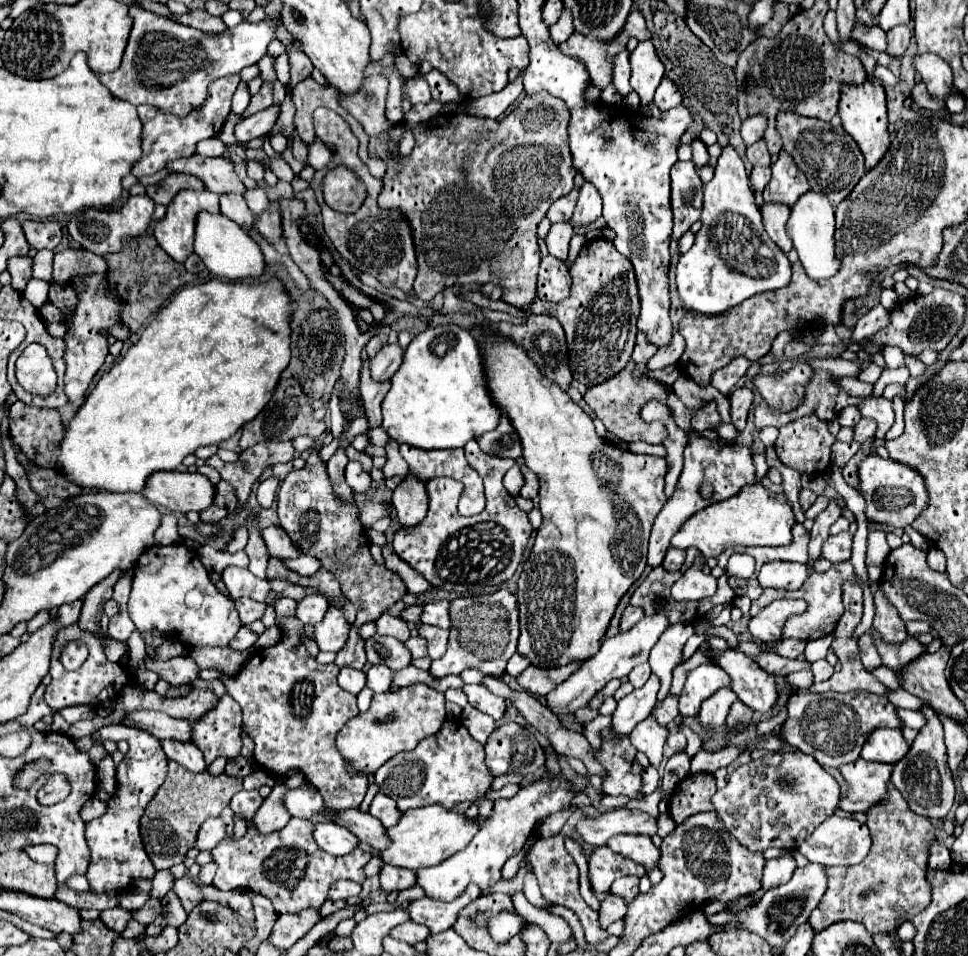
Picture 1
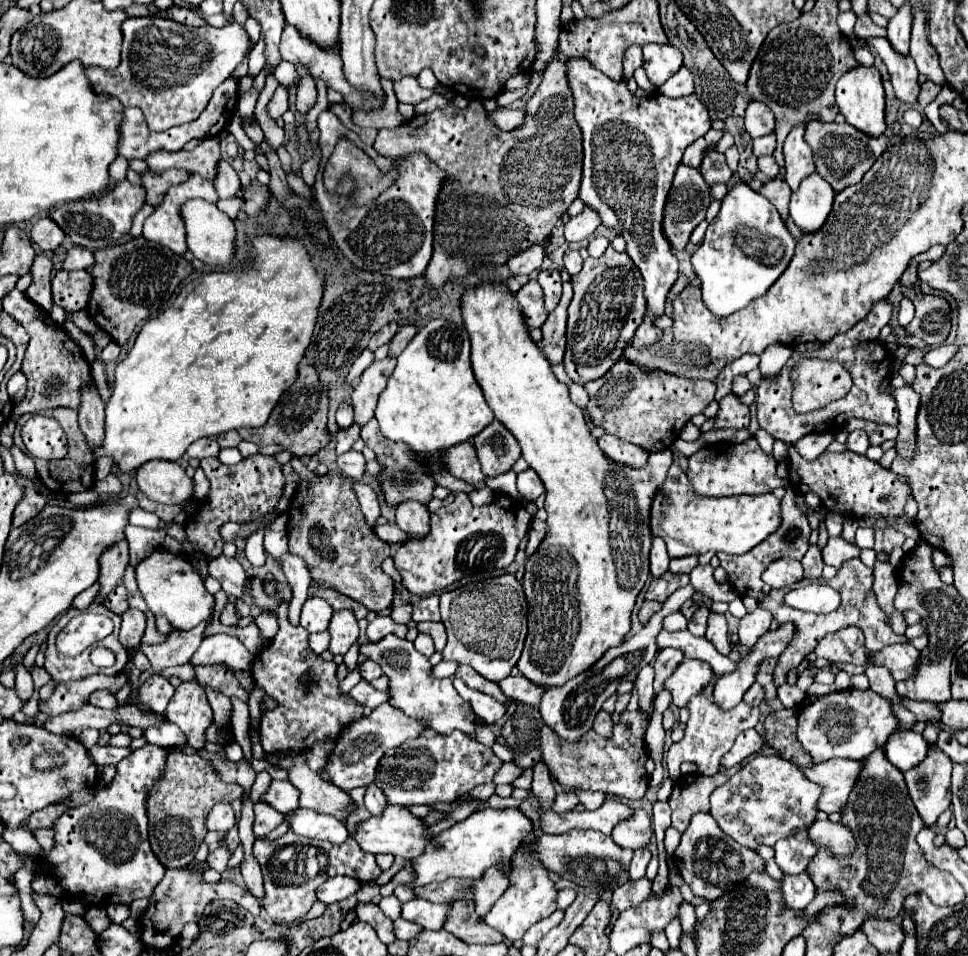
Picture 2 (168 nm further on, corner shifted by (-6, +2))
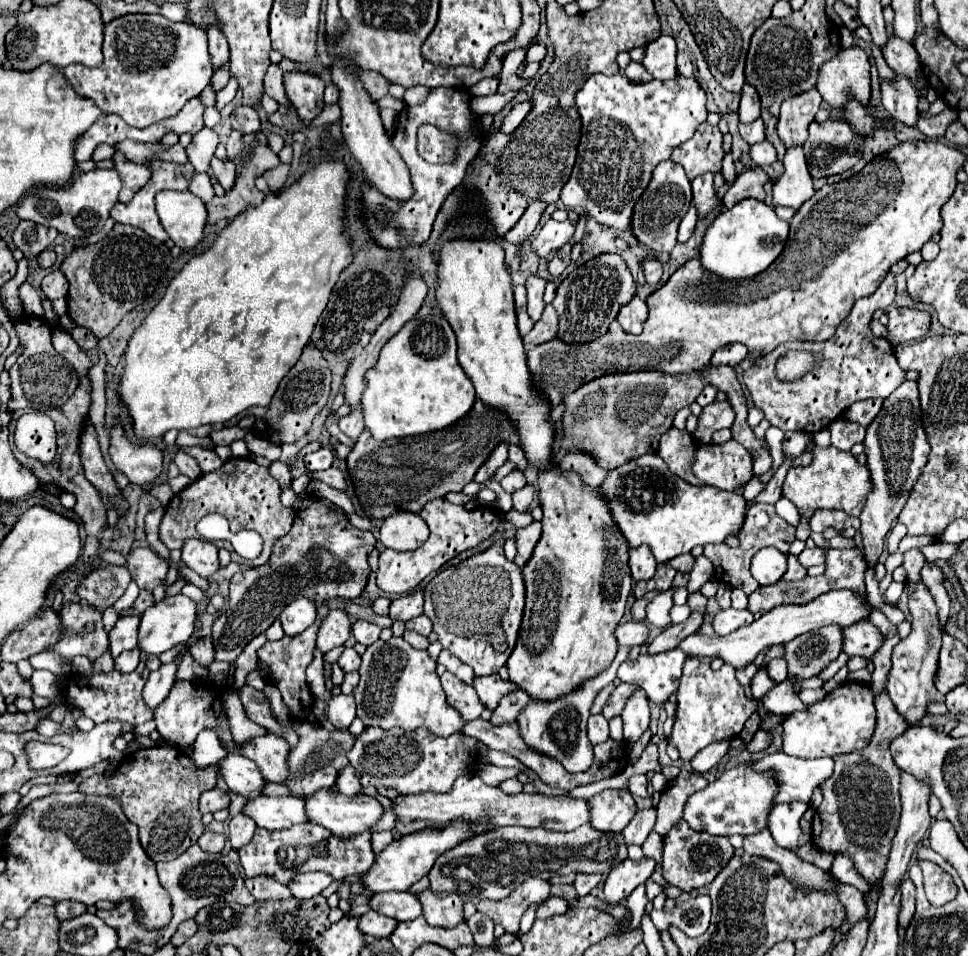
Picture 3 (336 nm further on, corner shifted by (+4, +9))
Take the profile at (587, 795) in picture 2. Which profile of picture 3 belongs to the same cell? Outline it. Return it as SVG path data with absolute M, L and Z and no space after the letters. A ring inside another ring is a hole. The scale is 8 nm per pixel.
M603 790L595 794L589 804L593 804L591 826L599 832L623 832L625 824L637 814L637 804L627 790Z

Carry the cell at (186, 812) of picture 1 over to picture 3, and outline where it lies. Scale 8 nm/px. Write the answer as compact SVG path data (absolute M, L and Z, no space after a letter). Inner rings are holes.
M153 746L129 754L111 778L95 774L83 780L79 790L85 794L111 794L119 798L125 816L139 828L143 850L151 860L167 862L175 860L205 832L197 804L201 792L215 788L215 784L215 768L199 770L181 750L171 746Z

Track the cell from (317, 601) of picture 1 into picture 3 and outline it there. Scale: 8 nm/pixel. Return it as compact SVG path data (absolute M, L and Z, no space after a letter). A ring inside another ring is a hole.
M307 598L293 600L279 616L285 634L295 636L301 634L305 628L309 628L317 618L317 604Z

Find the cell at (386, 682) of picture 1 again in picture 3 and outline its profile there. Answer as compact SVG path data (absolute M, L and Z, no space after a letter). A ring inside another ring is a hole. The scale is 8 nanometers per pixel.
M345 648L345 652L343 652L341 658L339 658L339 666L341 666L343 672L359 670L359 666L361 666L361 656L359 656L353 648Z

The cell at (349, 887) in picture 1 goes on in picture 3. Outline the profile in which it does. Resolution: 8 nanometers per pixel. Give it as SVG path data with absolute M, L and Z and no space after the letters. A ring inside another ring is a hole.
M305 872L297 876L293 884L289 884L289 890L293 892L295 898L309 900L313 896L319 896L331 882L333 882L333 876L329 876L327 872Z

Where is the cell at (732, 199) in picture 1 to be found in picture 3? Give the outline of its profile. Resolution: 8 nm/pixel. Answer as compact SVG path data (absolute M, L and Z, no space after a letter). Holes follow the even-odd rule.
M745 198L733 208L723 208L709 224L699 246L701 264L709 274L715 274L723 280L751 278L769 268L771 262L781 254L787 232L789 224L775 216L773 206L757 202L755 198Z

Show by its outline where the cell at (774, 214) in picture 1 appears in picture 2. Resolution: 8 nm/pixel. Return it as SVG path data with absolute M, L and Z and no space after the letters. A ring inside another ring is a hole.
M771 179L767 183L763 183L761 191L763 197L767 197L779 211L779 215L785 219L789 215L789 199L791 199L791 189L787 187L787 183L783 179Z

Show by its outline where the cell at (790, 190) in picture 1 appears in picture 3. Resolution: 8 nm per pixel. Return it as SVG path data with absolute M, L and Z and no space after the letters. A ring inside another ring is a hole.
M813 88L809 92L803 92L801 96L791 96L781 104L777 132L785 148L803 146L803 142L807 140L807 126L815 120L821 102L821 94Z

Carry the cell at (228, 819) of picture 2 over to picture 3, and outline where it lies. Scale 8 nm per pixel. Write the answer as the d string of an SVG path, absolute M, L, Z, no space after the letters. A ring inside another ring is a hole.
M213 788L213 790L207 790L201 794L201 800L199 800L201 814L205 814L205 812L215 814L217 810L223 810L227 806L229 806L229 794L219 788Z

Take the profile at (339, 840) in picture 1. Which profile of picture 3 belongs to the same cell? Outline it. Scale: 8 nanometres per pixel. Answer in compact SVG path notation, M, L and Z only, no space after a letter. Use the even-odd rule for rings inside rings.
M261 796L257 800L249 800L243 808L243 814L249 814L257 822L257 826L267 830L285 830L295 824L309 822L305 800L297 796Z

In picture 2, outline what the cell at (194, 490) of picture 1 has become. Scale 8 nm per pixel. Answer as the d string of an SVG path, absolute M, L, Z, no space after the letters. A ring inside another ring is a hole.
M151 461L135 471L139 489L157 503L179 505L193 495L193 481L175 461Z

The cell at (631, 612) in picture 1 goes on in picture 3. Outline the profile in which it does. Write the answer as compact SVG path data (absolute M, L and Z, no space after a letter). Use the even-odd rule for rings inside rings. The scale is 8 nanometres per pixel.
M647 594L647 596L639 598L639 600L635 600L635 604L633 604L633 608L631 608L633 620L645 620L645 606L647 606L647 602L649 602L653 596L655 596L655 594Z

